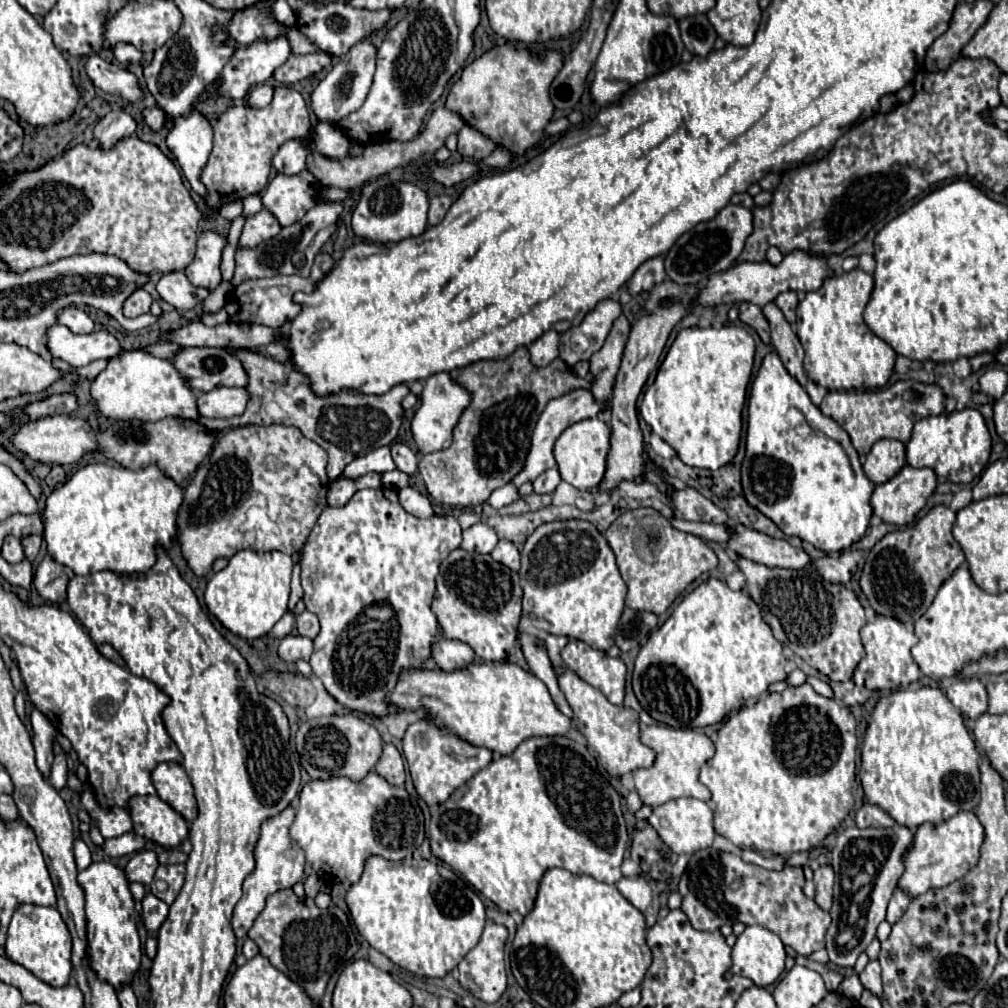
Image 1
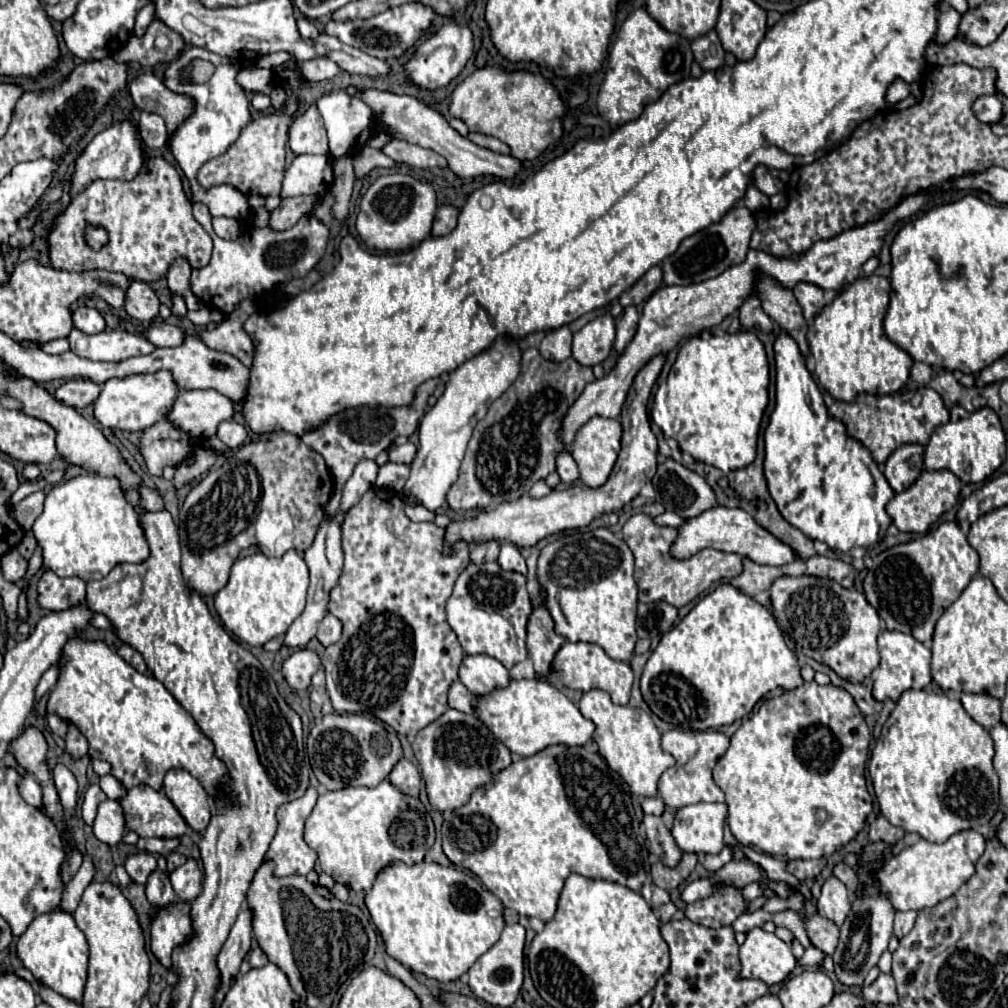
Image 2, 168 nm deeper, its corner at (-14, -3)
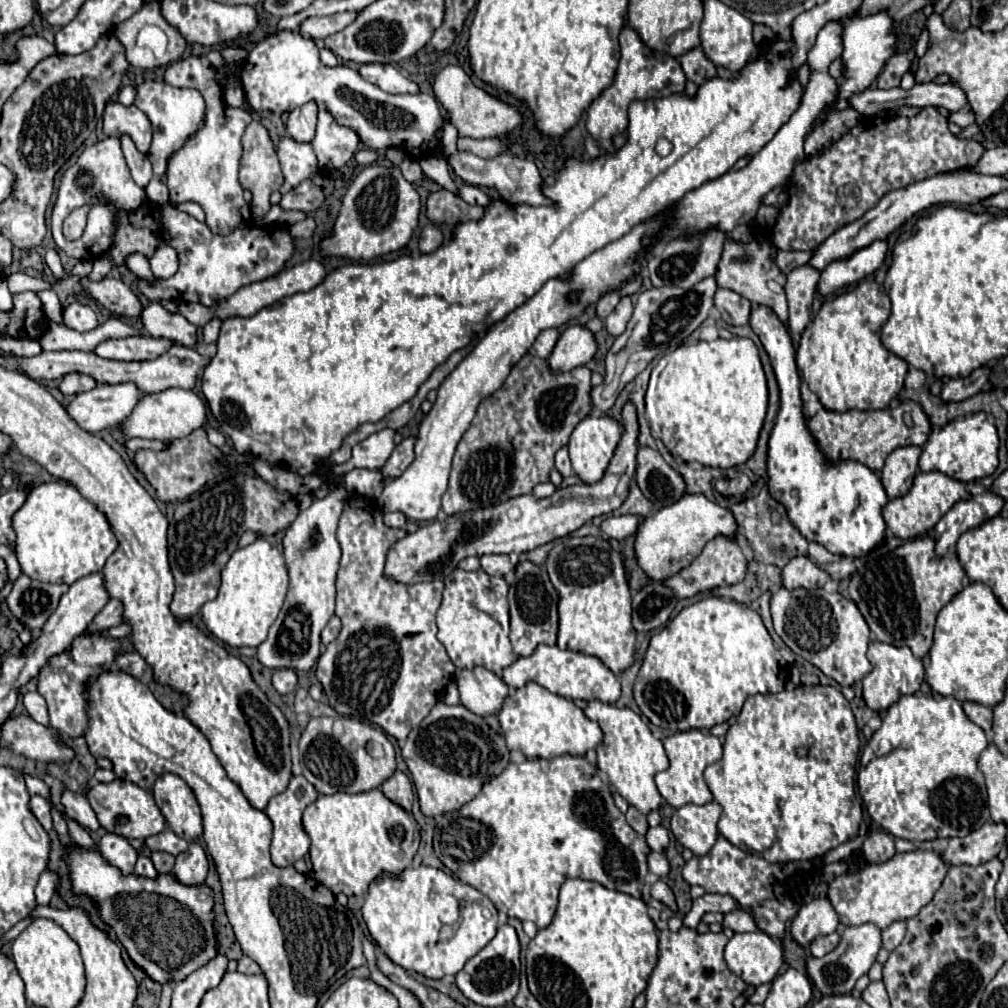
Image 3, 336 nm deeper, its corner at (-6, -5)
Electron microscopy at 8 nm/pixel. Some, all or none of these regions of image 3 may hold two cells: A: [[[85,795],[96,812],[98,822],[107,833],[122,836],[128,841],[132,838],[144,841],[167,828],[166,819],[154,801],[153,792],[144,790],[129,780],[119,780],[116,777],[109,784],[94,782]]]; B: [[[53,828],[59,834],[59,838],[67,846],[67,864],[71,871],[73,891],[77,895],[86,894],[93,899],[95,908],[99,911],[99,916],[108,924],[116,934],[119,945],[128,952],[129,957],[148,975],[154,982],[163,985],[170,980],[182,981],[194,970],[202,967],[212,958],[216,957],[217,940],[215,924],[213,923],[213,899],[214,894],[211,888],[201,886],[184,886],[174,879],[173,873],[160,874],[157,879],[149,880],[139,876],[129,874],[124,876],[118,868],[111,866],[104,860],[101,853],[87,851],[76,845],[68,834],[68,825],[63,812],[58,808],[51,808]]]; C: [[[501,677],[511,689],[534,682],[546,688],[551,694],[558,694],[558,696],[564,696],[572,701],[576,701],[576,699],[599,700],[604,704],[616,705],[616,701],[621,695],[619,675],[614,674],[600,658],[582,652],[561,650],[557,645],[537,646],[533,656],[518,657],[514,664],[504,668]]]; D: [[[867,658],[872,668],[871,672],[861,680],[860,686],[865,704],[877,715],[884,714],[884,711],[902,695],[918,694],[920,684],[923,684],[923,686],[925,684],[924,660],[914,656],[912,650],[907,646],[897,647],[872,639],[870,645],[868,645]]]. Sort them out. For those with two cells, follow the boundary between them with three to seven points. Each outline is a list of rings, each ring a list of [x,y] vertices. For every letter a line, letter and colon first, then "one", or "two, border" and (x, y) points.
A: one
B: one
C: one
D: one

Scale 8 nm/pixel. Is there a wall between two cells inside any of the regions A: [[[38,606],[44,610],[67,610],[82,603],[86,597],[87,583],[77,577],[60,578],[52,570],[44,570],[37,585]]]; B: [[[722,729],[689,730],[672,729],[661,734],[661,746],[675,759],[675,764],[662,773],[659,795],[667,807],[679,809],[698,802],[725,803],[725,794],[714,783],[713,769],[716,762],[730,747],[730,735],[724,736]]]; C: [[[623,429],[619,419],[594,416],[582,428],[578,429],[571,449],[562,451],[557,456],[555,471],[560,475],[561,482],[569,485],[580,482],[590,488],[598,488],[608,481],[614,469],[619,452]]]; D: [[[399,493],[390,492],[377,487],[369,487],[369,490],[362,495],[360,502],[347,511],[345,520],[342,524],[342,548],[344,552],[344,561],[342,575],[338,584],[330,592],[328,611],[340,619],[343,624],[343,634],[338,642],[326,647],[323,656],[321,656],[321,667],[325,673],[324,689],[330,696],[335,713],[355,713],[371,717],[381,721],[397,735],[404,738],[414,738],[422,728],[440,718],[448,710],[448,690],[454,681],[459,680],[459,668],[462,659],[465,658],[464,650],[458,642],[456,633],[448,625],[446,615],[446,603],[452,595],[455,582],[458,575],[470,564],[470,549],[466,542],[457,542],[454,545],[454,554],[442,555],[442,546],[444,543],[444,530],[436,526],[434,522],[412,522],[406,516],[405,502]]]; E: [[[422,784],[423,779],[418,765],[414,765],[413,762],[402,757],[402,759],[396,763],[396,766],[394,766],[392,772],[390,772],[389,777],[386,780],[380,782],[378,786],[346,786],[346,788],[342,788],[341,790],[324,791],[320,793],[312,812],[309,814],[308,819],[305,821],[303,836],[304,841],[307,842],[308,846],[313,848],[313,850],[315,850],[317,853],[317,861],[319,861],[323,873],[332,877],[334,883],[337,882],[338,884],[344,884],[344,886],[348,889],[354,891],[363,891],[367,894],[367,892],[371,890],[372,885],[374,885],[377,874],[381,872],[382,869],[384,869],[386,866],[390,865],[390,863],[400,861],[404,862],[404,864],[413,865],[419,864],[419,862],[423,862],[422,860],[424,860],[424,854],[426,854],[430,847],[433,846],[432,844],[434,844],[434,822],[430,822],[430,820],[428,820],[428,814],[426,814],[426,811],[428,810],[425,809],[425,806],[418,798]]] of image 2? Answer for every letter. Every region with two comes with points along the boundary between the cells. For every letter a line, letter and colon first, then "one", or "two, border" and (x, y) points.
A: one
B: one
C: two, border (569, 450), (577, 466), (580, 481)
D: one
E: two, border (387, 778), (402, 792), (417, 797)

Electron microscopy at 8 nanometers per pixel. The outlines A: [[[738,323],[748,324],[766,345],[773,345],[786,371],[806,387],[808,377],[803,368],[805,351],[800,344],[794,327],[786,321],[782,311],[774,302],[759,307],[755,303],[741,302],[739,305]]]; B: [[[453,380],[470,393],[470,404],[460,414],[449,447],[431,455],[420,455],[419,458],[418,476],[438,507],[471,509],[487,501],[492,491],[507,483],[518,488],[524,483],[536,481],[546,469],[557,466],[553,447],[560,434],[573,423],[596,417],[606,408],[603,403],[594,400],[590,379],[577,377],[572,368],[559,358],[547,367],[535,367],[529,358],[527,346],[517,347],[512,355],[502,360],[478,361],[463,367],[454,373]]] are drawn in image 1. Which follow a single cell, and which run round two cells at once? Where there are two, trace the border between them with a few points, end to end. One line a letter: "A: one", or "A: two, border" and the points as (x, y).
A: two, border (762, 308), (763, 315), (769, 324), (771, 343)
B: two, border (590, 390), (575, 388), (552, 398), (545, 405), (532, 429), (523, 464), (511, 482)

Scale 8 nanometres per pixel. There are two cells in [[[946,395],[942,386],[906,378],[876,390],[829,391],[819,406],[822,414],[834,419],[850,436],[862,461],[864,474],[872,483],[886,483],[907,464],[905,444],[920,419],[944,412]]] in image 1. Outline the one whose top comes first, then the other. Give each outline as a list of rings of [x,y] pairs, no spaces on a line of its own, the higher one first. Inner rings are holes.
[[[906,378],[876,390],[829,391],[819,409],[848,433],[859,460],[863,461],[879,439],[896,439],[906,444],[917,421],[944,412],[946,397],[942,386]]]
[[[879,439],[862,461],[864,474],[872,483],[886,483],[906,465],[905,443]]]

